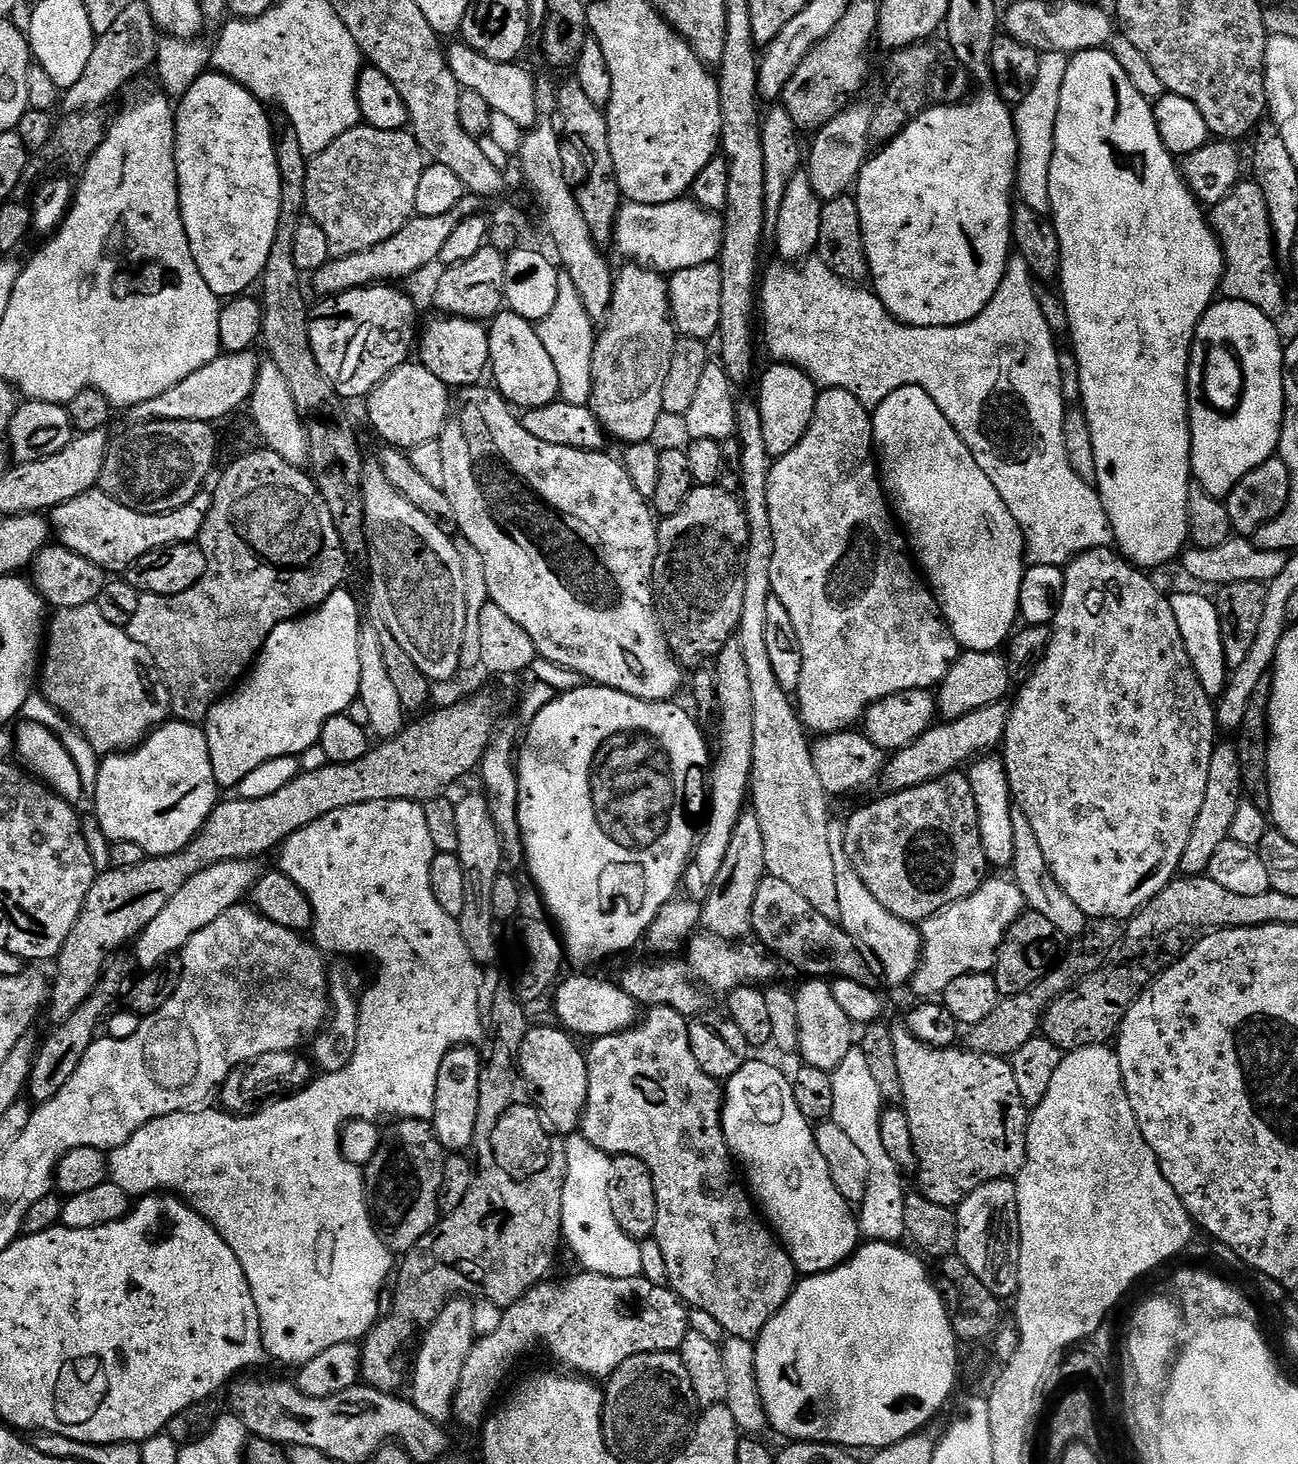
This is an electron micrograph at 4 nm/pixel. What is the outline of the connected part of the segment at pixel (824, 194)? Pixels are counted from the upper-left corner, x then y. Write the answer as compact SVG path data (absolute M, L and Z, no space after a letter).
M860 102L849 103L841 109L833 120L826 122L815 133L816 136L812 140L812 149L806 152L806 171L810 178L810 186L814 186L817 196L821 201L827 202L845 195L855 185L860 172L864 168L866 161L869 159L868 144L870 145L870 137L872 135L872 113L873 105L856 104Z

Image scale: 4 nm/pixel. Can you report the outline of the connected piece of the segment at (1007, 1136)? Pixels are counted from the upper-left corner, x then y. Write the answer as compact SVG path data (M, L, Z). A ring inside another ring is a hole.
M904 1026L892 1028L892 1045L894 1046L894 1062L898 1066L898 1082L902 1086L900 1100L902 1101L906 1118L910 1122L910 1138L916 1151L914 1175L916 1175L917 1182L920 1183L920 1188L918 1188L919 1195L924 1196L930 1202L938 1202L938 1206L955 1209L971 1192L978 1190L978 1186L982 1186L986 1182L994 1182L995 1180L1019 1177L1028 1153L1030 1109L1028 1105L1022 1102L1022 1098L1018 1094L1018 1086L1014 1083L1014 1070L1011 1063L999 1056L988 1056L985 1052L969 1052L960 1046L950 1048L926 1046L922 1042L918 1042L918 1038L911 1036L907 1027Z

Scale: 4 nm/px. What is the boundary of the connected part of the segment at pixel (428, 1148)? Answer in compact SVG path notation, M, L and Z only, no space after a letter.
M400 1118L389 1124L374 1158L363 1165L364 1196L380 1241L393 1254L407 1254L441 1219L440 1186L446 1153L427 1119Z

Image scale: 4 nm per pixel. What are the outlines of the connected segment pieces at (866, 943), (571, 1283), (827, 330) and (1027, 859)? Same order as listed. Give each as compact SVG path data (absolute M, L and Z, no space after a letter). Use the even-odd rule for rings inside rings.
M836 830L830 835L830 855L834 857L834 878L838 878L838 910L839 923L845 932L849 932L861 949L870 953L871 959L880 963L880 972L892 984L907 985L916 967L920 965L919 931L909 921L900 920L870 890L866 890L866 882L858 878L858 874L850 866L844 849L844 833Z
M585 1270L579 1274L581 1276L572 1276L561 1284L552 1284L553 1282L537 1284L518 1302L503 1309L504 1317L498 1330L480 1336L475 1341L466 1358L466 1366L462 1366L462 1378L458 1378L458 1390L452 1399L455 1423L460 1423L464 1428L479 1429L489 1415L490 1409L497 1403L496 1395L500 1392L500 1383L511 1374L516 1360L530 1355L536 1347L545 1348L558 1363L568 1367L565 1369L596 1382L607 1381L608 1377L614 1374L614 1370L618 1370L618 1366L626 1362L626 1358L655 1352L679 1353L682 1342L689 1332L690 1312L671 1287L656 1286L645 1280L642 1275L618 1280ZM624 1296L628 1300L636 1300L636 1305L628 1308Z
M1019 254L1009 256L1008 265L998 290L994 294L994 298L990 298L990 302L982 310L982 314L978 314L978 318L965 324L945 328L910 326L900 320L895 320L876 296L875 291L838 278L818 258L805 259L799 266L792 262L775 263L769 268L767 265L763 269L762 279L758 284L758 312L762 317L762 324L764 320L764 344L768 347L773 361L792 364L795 368L800 368L821 389L841 388L854 394L854 398L858 398L858 402L862 402L864 407L869 410L876 409L883 400L890 398L890 394L894 394L894 390L898 390L902 386L918 386L922 390L926 390L926 394L930 394L930 398L934 398L938 410L942 410L942 414L948 419L950 426L954 426L954 430L962 438L964 445L972 451L972 456L978 462L978 466L982 466L986 478L990 478L990 482L994 482L994 490L998 490L998 494L1002 498L1002 502L1006 502L1010 514L1014 514L1020 527L1020 533L1024 536L1026 560L1029 565L1041 564L1060 568L1067 566L1071 560L1081 556L1084 552L1095 548L1106 548L1113 543L1112 523L1108 521L1108 515L1100 501L1099 491L1089 481L1078 478L1078 474L1074 474L1074 466L1070 466L1070 458L1066 458L1066 442L1062 438L1066 405L1062 398L1062 378L1058 370L1058 358L1060 357L1058 347L1056 348L1058 340L1053 336L1050 326L1046 326L1046 318L1042 318L1042 310L1038 306L1036 297L1037 285L1034 283L1032 271L1026 266L1026 258L1022 258Z
M1013 807L1012 821L1014 822L1014 858L1010 872L1018 890L1024 895L1025 905L1031 911L1042 914L1042 918L1050 918L1050 922L1054 922L1056 931L1061 937L1075 938L1082 935L1090 923L1090 918L1085 912L1078 910L1070 894L1066 894L1066 890L1058 886L1054 874L1050 874L1050 866L1046 866L1042 846L1038 846L1038 838L1034 835L1030 822L1026 822L1026 814L1022 814L1020 808Z

